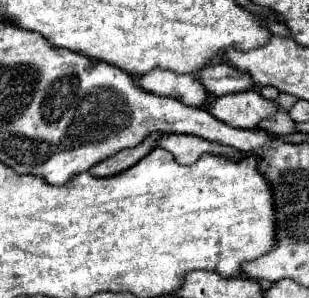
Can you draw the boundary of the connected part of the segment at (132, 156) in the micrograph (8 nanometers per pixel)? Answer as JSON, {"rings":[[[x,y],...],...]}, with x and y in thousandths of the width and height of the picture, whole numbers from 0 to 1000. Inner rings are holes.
{"rings":[[[492,443],[492,450],[479,450],[479,456],[466,463],[466,477],[453,477],[447,490],[434,490],[434,497],[401,497],[401,503],[375,510],[369,523],[343,530],[337,544],[304,550],[304,557],[291,564],[291,584],[298,584],[298,591],[324,591],[324,597],[388,584],[395,570],[408,570],[408,564],[447,550],[466,523],[479,523],[479,517],[505,497],[505,477],[511,477],[524,456],[537,456],[537,450],[531,450],[531,443]]]}

